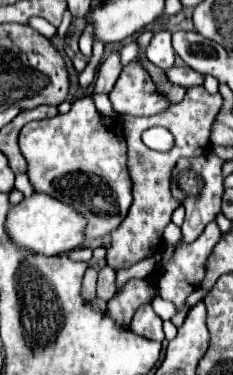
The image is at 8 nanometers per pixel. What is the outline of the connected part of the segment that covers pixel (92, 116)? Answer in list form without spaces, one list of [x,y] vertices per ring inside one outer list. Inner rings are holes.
[[[83,95],[81,99],[77,99],[71,111],[65,115],[55,115],[51,119],[27,123],[19,133],[19,149],[27,161],[27,177],[35,193],[47,193],[57,201],[71,205],[79,215],[83,215],[87,219],[87,239],[103,239],[121,225],[133,199],[133,181],[127,169],[127,141],[123,135],[123,123],[121,119],[103,117],[95,109],[91,95]]]

